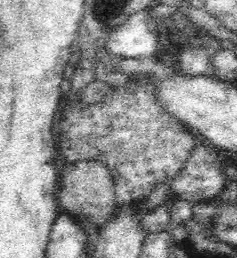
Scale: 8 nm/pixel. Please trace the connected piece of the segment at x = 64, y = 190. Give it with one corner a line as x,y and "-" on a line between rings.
94,160
66,162
59,175
61,175
61,189
56,195
59,207
63,207
71,215
79,215
87,223
93,223
98,227
105,224
113,209
117,208
115,196
117,188
107,166

